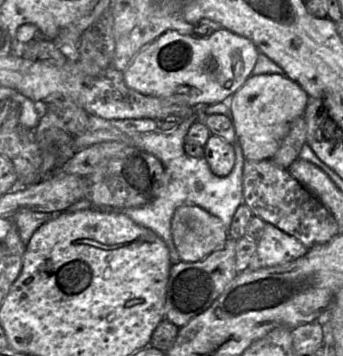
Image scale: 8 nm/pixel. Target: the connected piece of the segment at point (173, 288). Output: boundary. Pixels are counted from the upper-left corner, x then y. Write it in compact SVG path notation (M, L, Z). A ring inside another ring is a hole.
M228 238L225 244L206 258L197 262L178 262L170 269L167 284L164 319L177 326L185 326L192 318L198 316L225 291L236 278L236 242Z

